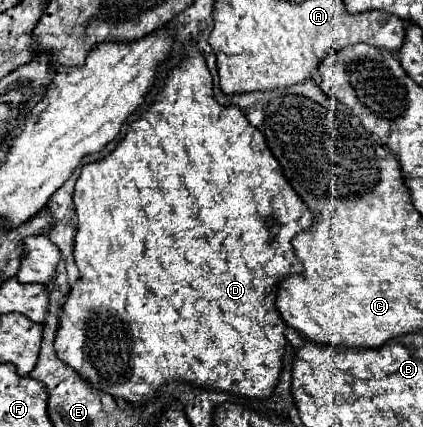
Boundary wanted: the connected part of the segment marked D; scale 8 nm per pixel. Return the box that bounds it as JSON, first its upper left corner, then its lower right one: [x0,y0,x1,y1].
[55,46,313,402]

